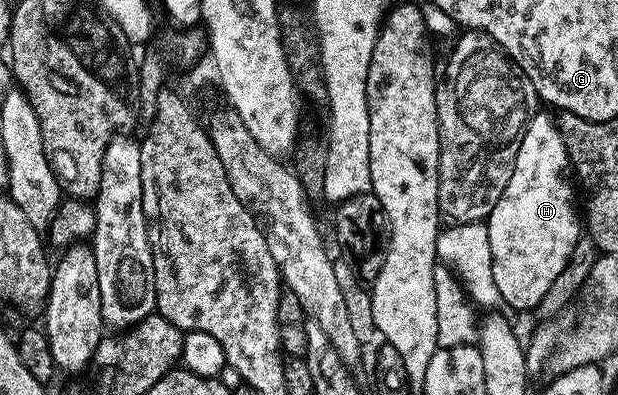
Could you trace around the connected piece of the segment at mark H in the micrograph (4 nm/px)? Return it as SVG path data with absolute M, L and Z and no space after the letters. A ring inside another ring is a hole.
M534 113L525 126L525 139L519 144L511 180L507 180L507 188L503 188L487 219L491 270L494 272L495 288L499 290L500 301L504 304L506 302L513 310L529 312L536 311L539 300L547 296L547 288L555 284L559 272L563 272L571 256L571 248L575 248L575 244L583 236L583 222L581 226L580 220L577 219L577 210L573 207L574 179L571 177L569 153L563 144L563 136L557 131L554 115L541 113Z

